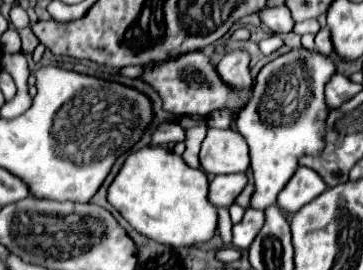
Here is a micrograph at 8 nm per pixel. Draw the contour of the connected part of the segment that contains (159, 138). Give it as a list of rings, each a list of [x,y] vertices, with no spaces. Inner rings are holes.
[[[177,122],[163,124],[153,134],[153,144],[169,144],[169,142],[185,142],[185,132]]]

